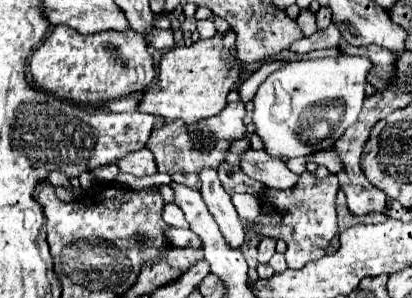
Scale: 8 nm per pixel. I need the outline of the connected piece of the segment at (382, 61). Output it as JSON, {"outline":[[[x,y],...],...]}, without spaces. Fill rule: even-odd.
{"outline":[[[344,40],[338,44],[340,54],[348,54],[348,56],[366,56],[372,62],[370,74],[366,76],[366,80],[374,86],[374,88],[382,88],[382,84],[386,84],[386,80],[390,80],[390,72],[394,72],[394,54],[382,46],[370,44],[370,46],[350,46]]]}

